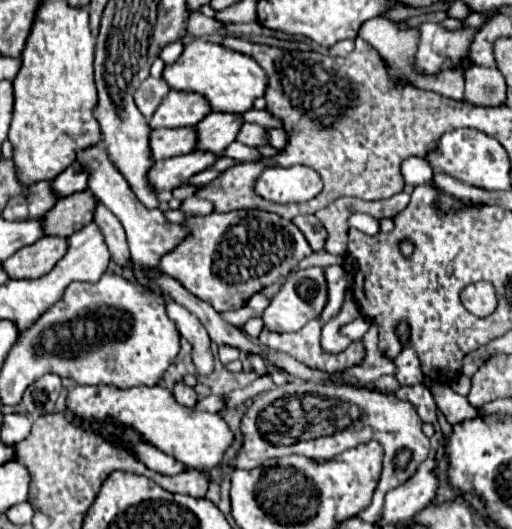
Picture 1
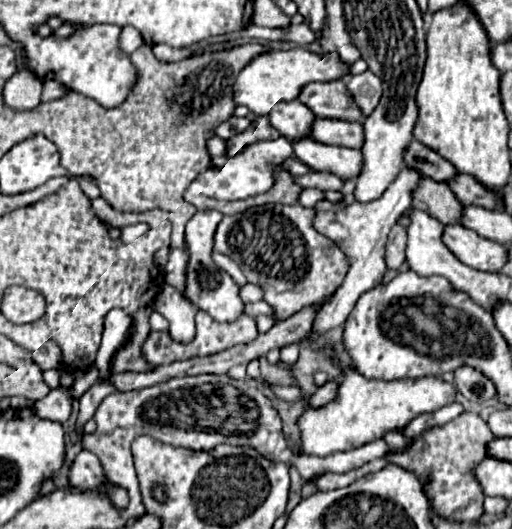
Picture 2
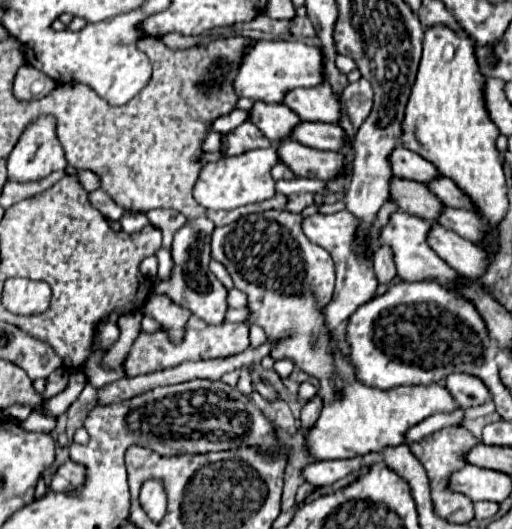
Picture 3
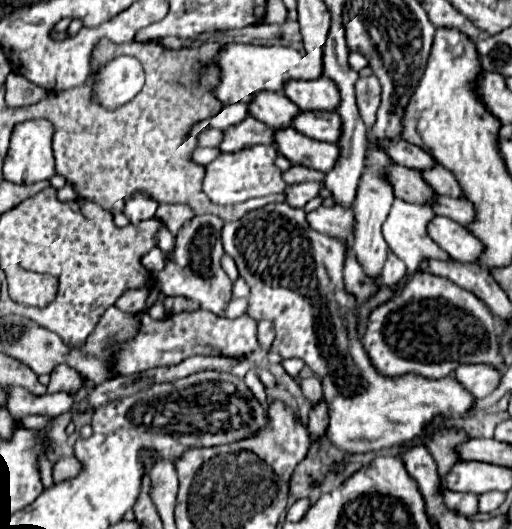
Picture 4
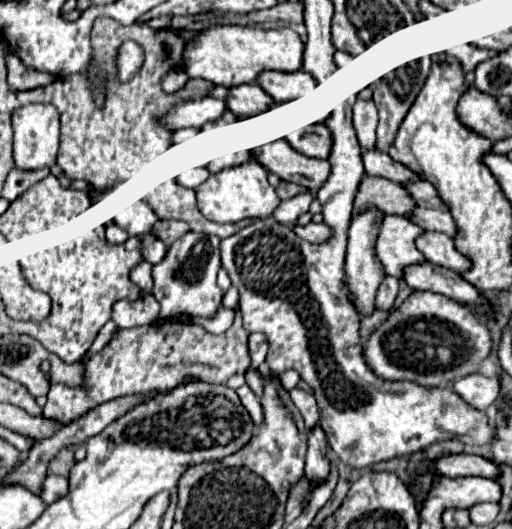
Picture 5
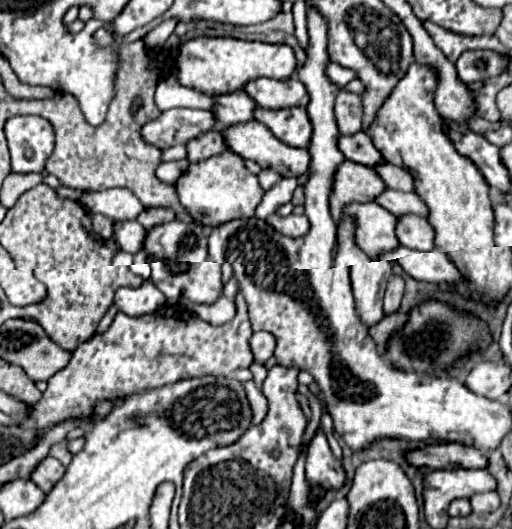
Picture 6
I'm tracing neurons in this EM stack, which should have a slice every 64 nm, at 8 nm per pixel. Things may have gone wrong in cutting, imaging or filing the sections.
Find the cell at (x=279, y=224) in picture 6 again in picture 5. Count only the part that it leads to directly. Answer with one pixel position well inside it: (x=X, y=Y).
(x=316, y=234)

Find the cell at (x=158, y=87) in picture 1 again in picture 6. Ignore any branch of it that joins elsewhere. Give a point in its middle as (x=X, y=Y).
(x=348, y=107)

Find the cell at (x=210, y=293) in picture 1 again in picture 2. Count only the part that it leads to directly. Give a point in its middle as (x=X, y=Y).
(x=277, y=248)

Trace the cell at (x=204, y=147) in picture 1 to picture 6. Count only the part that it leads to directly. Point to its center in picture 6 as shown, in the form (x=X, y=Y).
(x=235, y=108)

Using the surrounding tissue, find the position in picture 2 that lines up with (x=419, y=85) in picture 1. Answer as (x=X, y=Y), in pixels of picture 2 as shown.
(x=85, y=92)

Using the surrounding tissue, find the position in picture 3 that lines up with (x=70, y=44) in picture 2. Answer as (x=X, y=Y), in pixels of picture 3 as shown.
(x=77, y=37)

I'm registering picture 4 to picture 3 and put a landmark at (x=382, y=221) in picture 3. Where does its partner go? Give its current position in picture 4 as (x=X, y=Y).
(x=391, y=215)

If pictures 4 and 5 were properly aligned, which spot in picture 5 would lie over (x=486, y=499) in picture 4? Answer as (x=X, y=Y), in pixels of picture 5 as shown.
(x=481, y=513)

